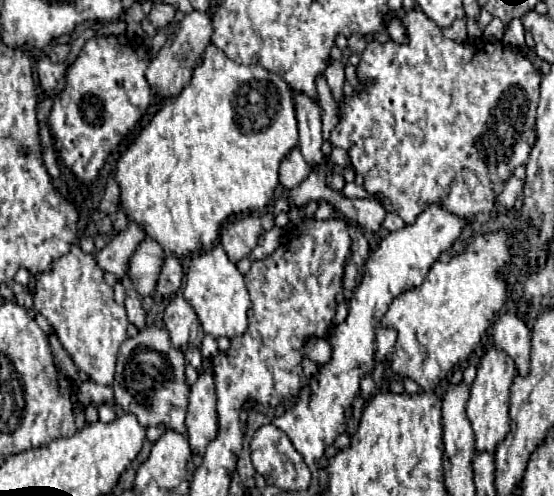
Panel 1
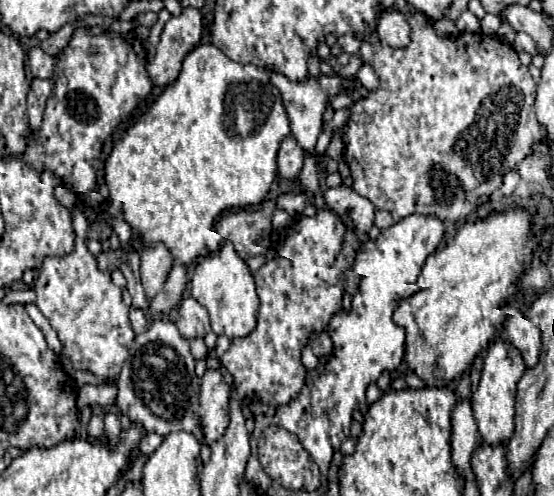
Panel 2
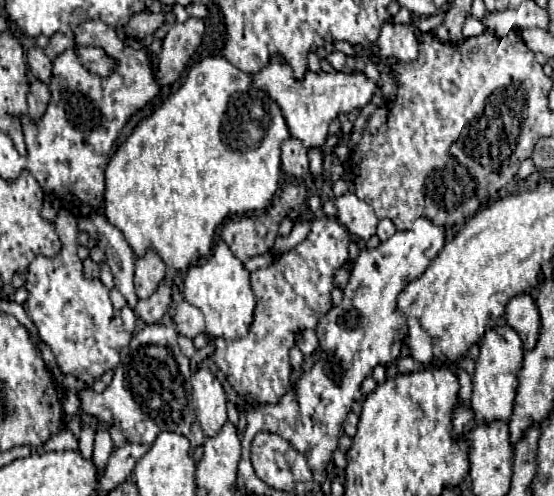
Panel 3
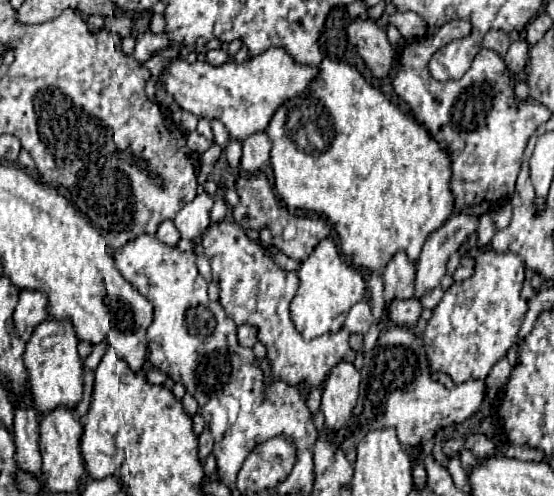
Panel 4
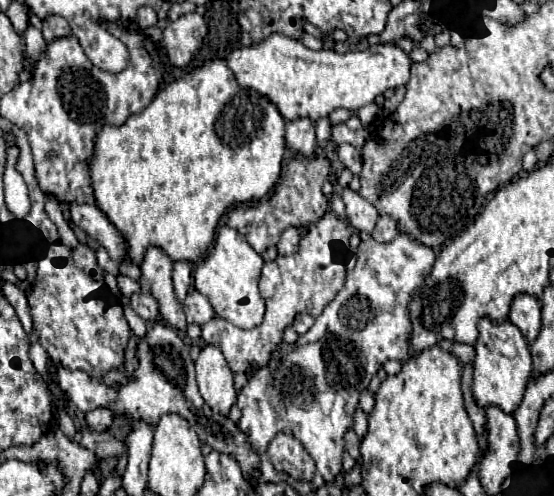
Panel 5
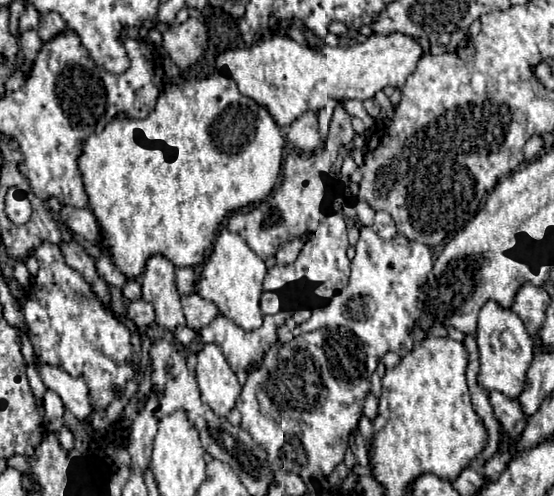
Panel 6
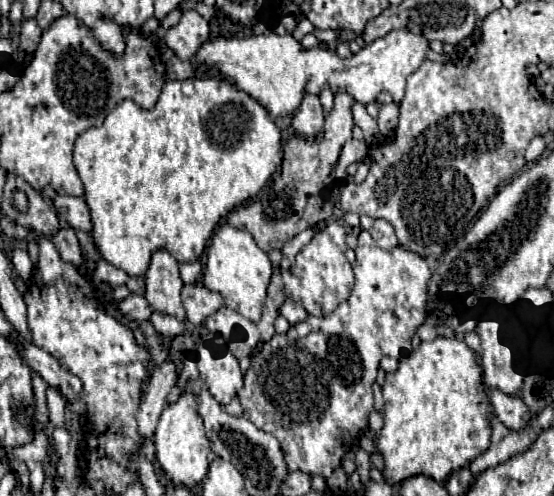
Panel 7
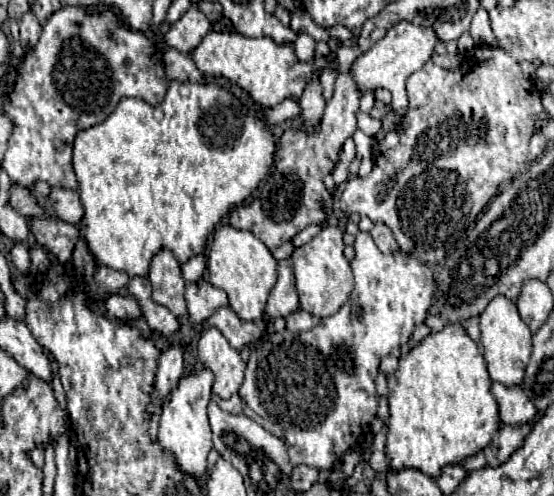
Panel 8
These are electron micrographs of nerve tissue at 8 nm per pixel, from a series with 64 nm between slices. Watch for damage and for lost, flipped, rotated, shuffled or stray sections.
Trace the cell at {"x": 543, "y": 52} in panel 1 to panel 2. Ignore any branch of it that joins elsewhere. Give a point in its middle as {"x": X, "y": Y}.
{"x": 520, "y": 17}

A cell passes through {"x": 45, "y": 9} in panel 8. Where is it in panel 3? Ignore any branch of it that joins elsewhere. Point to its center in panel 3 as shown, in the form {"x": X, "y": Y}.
{"x": 56, "y": 45}

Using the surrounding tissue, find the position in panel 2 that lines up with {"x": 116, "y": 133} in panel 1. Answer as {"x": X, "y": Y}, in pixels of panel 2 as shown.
{"x": 110, "y": 131}

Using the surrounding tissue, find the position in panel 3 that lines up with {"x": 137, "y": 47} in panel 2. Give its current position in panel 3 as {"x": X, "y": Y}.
{"x": 140, "y": 56}

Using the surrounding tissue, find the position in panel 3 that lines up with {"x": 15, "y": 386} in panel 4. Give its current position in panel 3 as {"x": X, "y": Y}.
{"x": 540, "y": 387}

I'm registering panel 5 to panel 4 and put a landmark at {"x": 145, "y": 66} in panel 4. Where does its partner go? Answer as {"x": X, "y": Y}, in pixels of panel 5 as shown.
{"x": 409, "y": 58}

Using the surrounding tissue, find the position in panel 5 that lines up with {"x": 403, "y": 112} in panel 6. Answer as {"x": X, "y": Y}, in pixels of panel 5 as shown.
{"x": 402, "y": 118}

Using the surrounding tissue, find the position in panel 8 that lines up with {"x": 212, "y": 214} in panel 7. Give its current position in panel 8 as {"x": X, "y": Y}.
{"x": 212, "y": 214}

